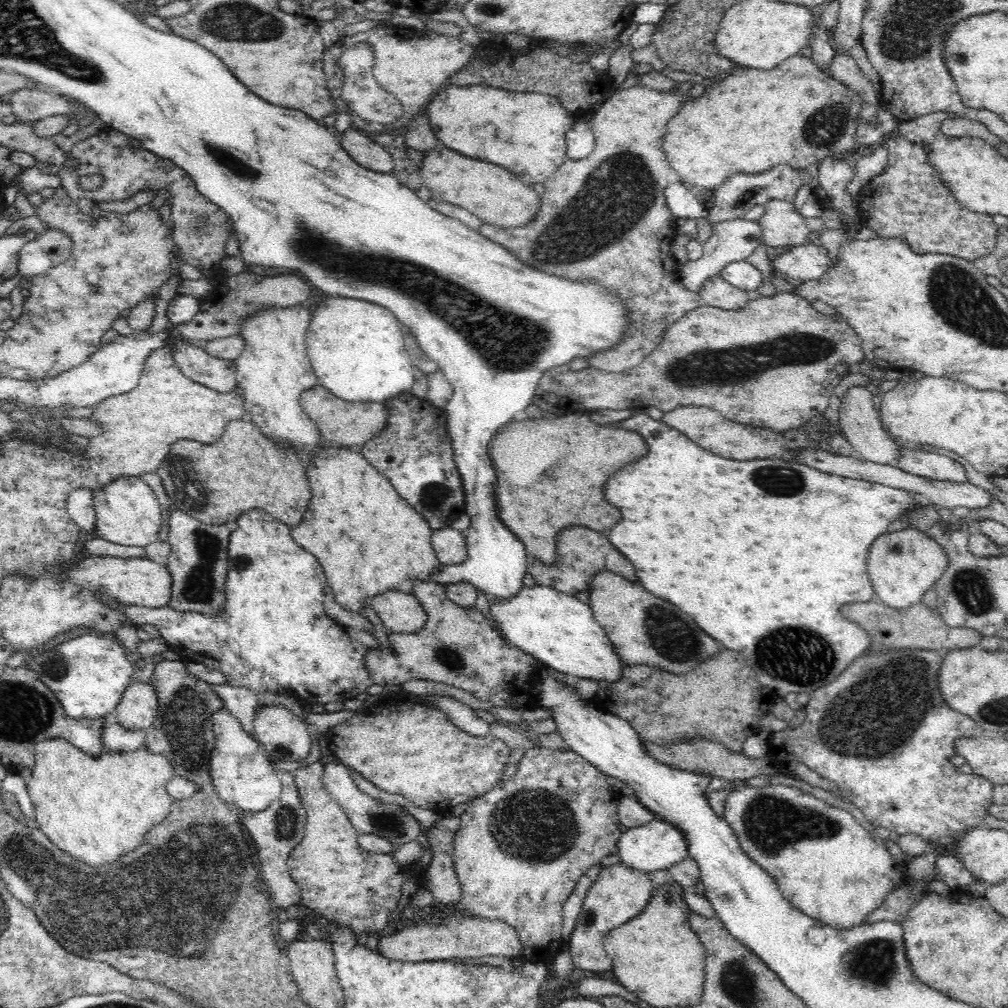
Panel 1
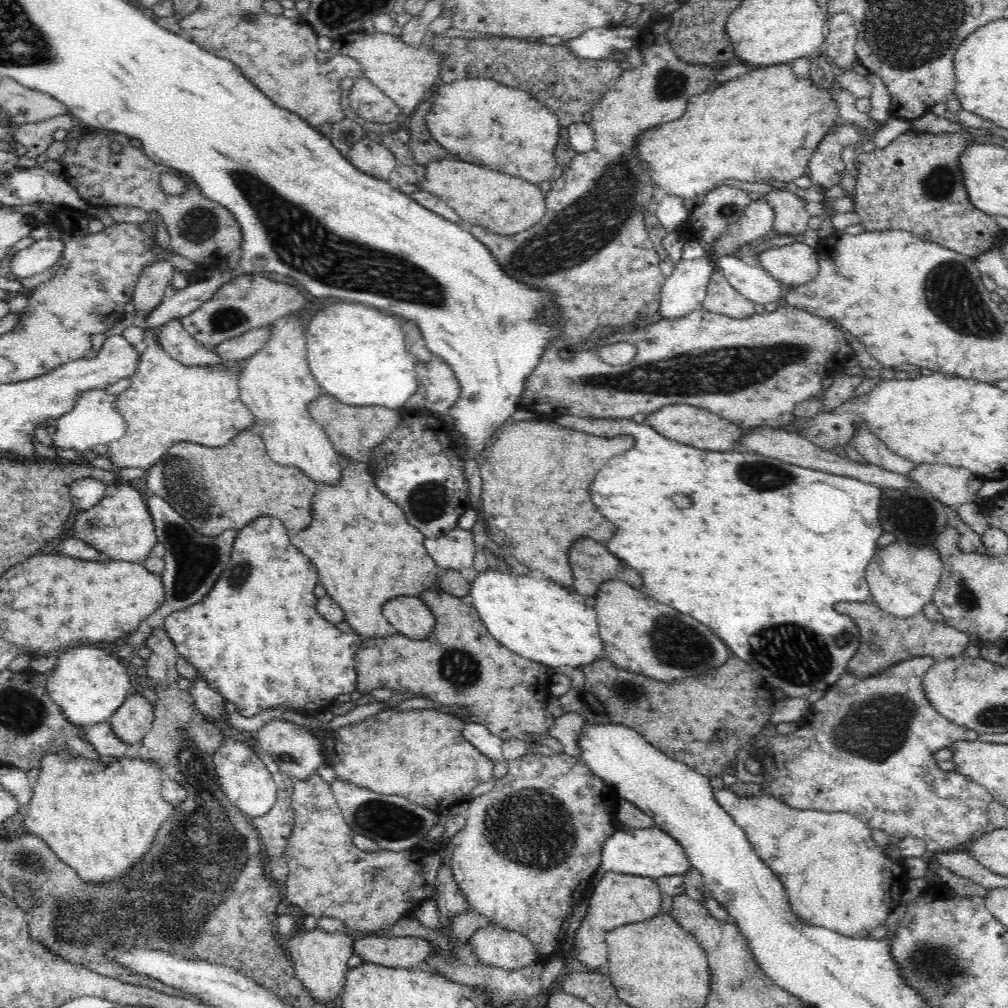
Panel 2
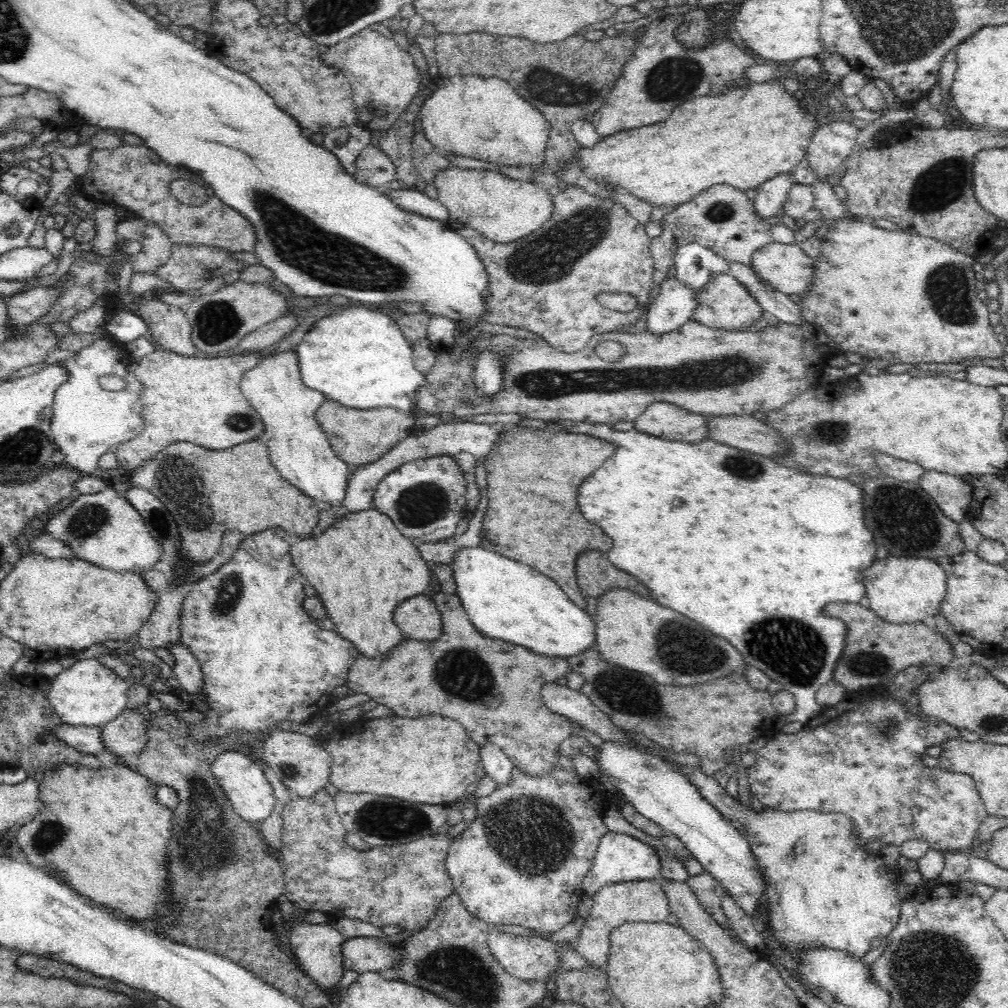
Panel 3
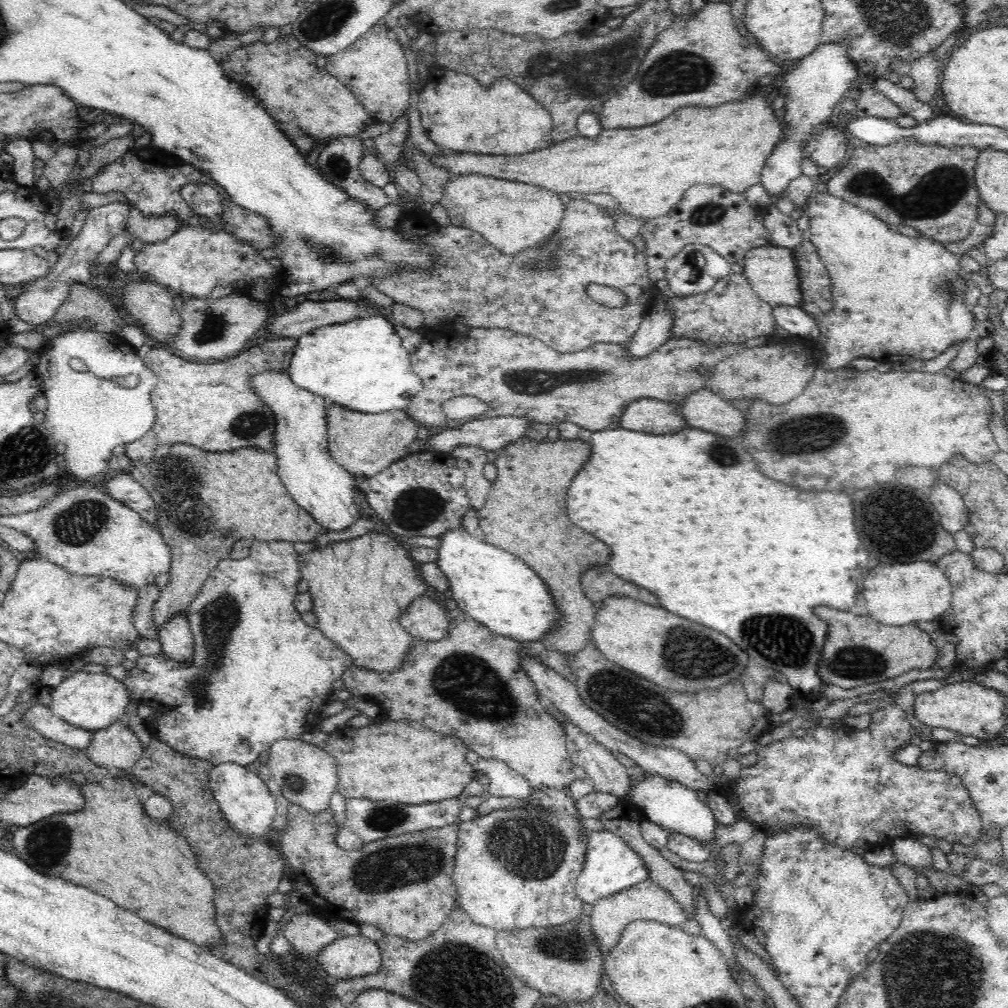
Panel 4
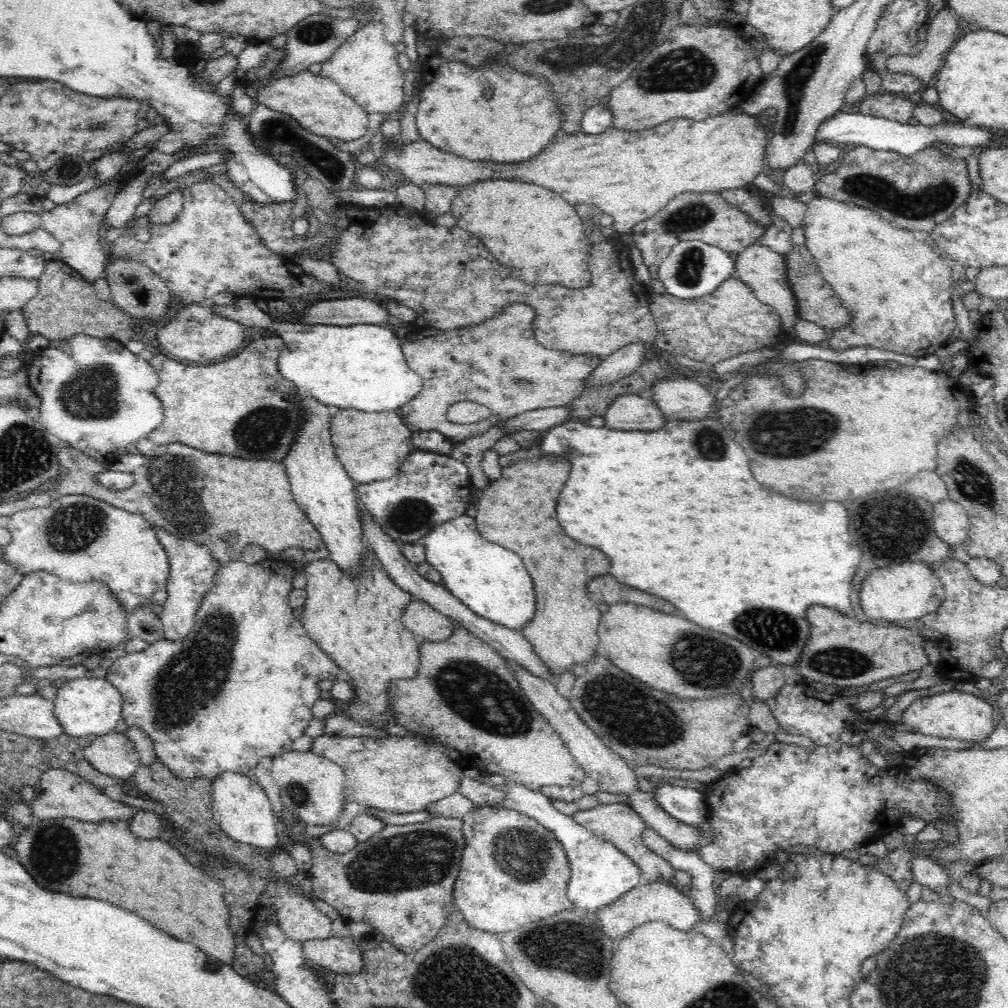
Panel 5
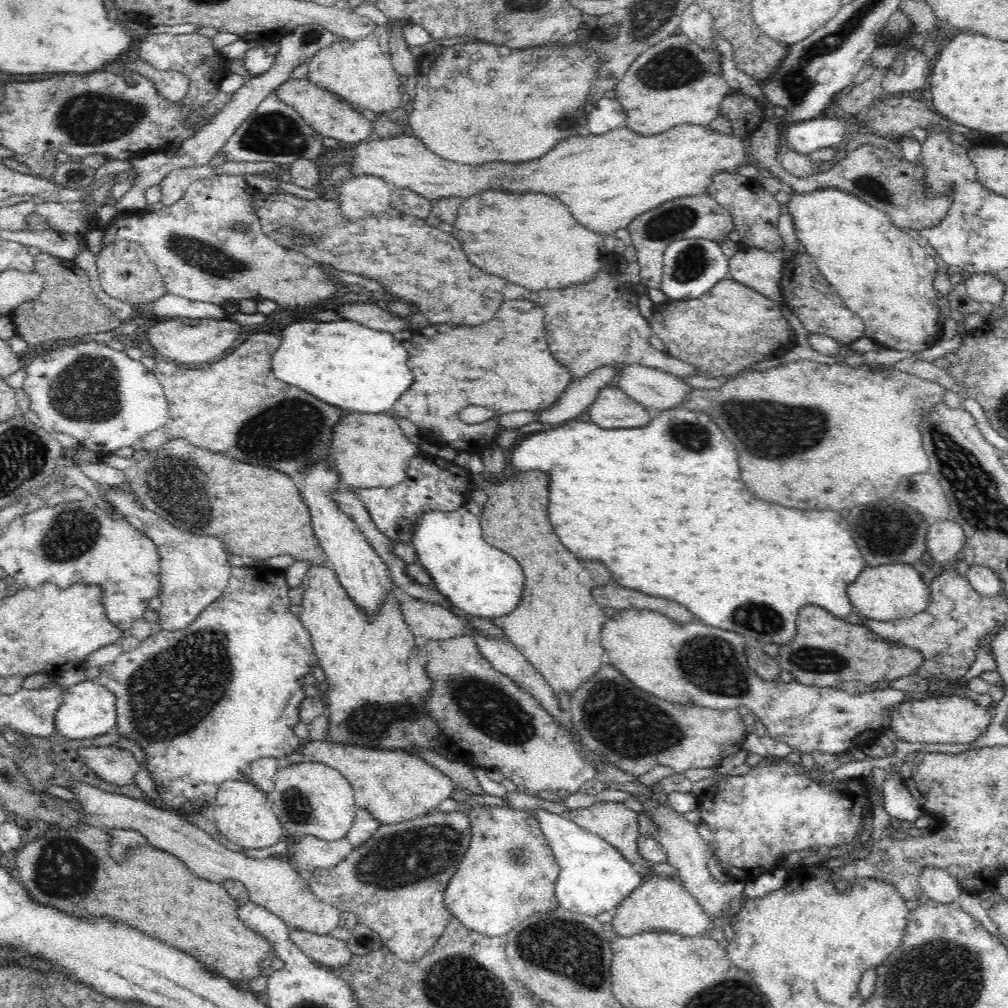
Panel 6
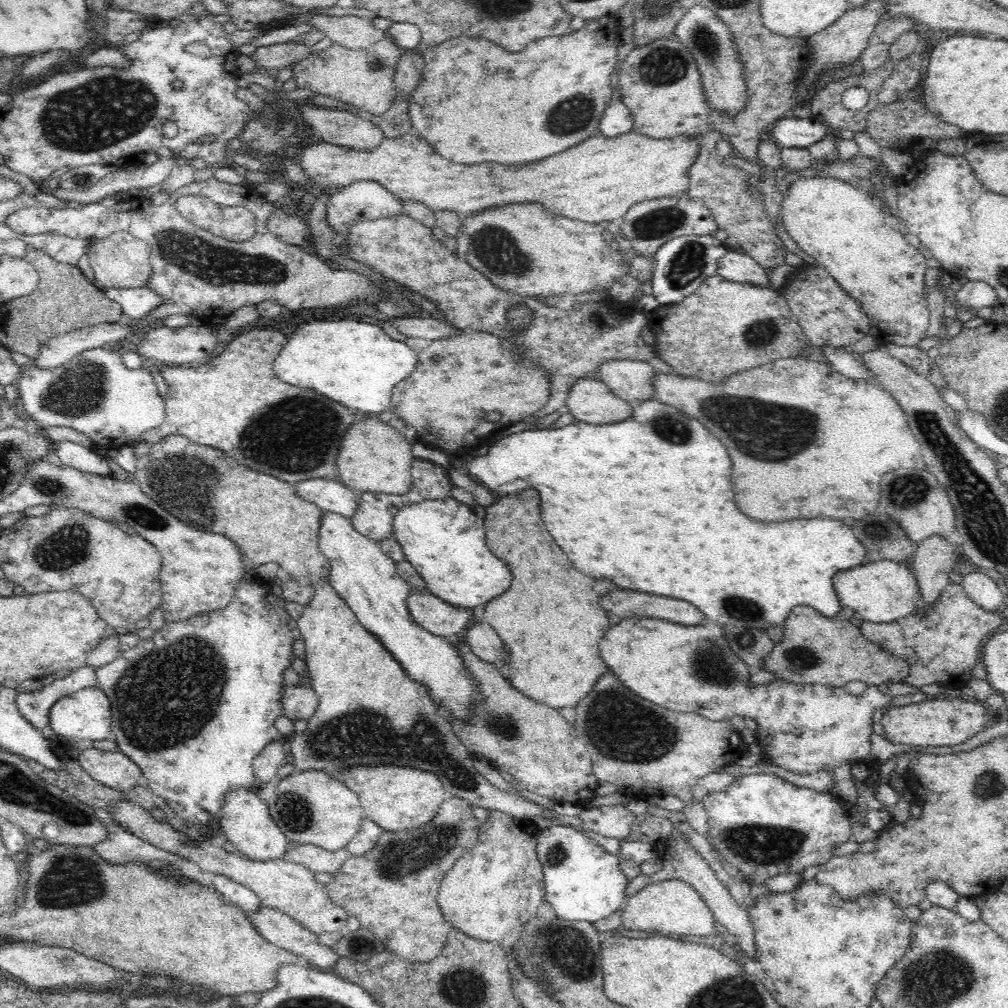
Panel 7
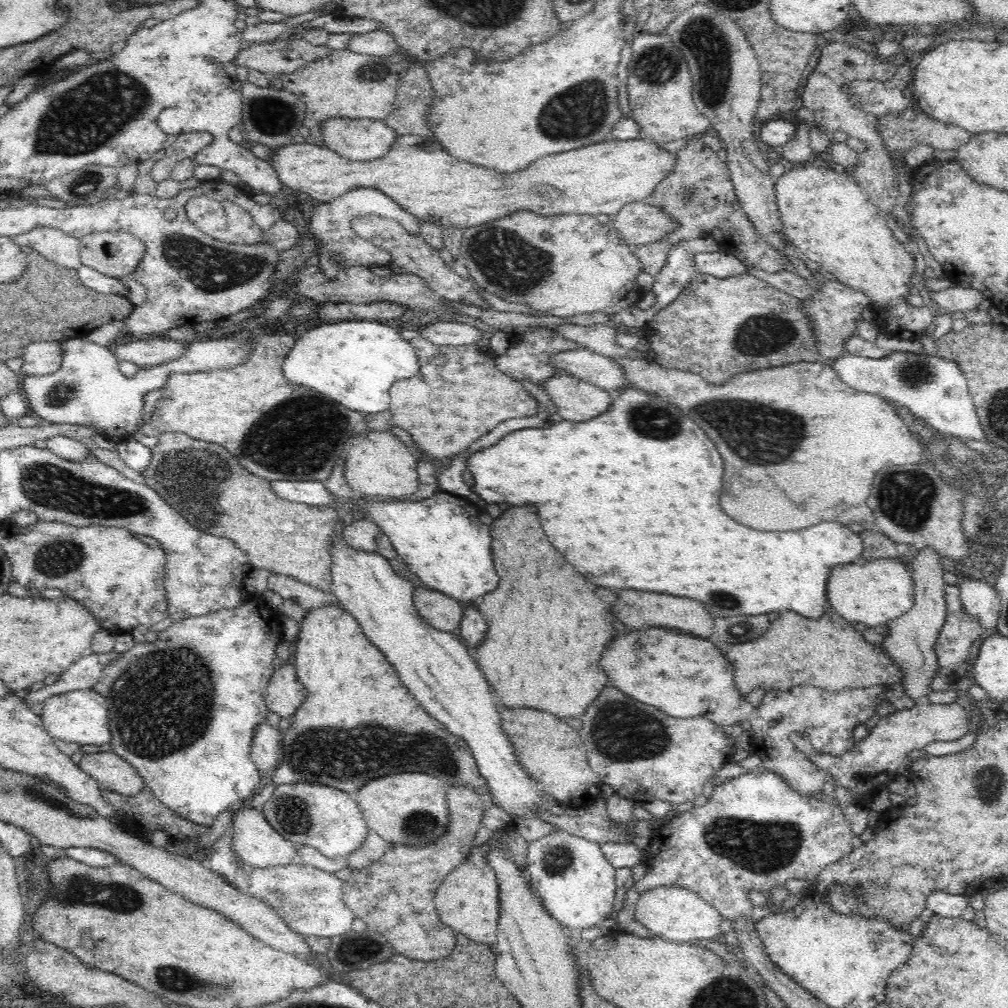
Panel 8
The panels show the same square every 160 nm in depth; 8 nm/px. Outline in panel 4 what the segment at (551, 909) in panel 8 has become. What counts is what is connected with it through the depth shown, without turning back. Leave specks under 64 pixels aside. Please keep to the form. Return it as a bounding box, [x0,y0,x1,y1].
[474,758,649,904]

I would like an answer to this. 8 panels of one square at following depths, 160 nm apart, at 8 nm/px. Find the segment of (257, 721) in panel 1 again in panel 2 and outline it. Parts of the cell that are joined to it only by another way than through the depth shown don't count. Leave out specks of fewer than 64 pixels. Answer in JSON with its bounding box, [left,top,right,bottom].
[252,719,326,782]

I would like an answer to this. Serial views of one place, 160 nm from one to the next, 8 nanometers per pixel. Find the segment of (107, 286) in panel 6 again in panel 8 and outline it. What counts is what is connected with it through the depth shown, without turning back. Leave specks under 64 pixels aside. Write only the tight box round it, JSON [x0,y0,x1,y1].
[79,231,146,279]

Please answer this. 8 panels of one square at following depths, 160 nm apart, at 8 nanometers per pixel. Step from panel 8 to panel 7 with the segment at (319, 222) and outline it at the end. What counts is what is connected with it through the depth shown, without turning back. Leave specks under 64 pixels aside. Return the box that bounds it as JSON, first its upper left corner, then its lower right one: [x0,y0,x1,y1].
[326,180,402,238]

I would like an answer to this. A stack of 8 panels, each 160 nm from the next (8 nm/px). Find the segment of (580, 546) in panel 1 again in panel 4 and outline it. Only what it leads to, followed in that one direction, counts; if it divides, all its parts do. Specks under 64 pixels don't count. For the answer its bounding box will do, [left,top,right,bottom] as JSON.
[581,566,660,606]

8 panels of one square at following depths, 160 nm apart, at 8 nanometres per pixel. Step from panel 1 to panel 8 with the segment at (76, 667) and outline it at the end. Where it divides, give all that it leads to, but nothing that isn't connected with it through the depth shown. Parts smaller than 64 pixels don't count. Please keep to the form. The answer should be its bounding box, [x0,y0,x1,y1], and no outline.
[41,689,111,746]

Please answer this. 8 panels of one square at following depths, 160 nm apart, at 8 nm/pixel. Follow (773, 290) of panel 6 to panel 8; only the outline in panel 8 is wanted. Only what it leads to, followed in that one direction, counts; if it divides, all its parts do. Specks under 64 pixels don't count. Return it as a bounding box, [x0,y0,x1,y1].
[694,251,747,278]

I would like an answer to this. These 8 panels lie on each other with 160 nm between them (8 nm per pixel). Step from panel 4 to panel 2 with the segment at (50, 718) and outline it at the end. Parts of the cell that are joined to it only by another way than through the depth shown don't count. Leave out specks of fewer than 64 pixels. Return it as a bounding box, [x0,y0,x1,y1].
[83,722,130,757]

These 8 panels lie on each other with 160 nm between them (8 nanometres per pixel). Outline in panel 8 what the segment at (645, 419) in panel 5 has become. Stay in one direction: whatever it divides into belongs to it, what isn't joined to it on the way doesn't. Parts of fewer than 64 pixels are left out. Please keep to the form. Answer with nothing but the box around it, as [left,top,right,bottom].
[543,375,612,422]

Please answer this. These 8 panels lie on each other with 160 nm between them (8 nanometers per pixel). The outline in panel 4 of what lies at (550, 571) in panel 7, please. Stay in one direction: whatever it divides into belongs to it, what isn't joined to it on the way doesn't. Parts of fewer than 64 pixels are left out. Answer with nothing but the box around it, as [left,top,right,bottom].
[477,436,610,655]

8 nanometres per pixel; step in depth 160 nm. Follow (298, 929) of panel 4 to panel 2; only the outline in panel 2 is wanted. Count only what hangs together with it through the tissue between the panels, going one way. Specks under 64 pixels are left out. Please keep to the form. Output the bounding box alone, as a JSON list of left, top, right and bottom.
[288,926,355,1005]

